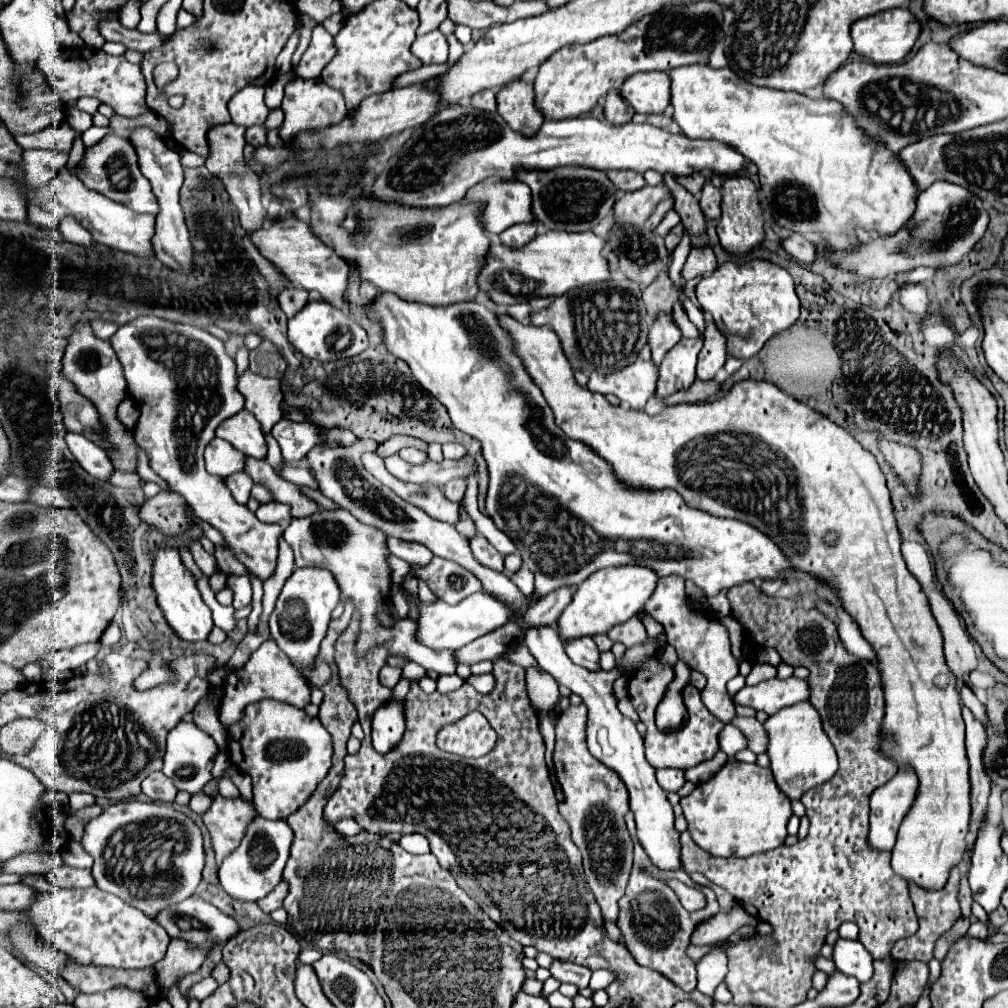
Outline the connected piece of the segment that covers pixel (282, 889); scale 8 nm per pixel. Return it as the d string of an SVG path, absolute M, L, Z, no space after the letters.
M282 880L270 896L266 896L264 900L260 900L260 902L258 902L258 906L260 906L266 914L270 914L272 910L276 910L276 908L280 908L280 906L282 906L282 902L284 902L286 894L288 894L288 884Z

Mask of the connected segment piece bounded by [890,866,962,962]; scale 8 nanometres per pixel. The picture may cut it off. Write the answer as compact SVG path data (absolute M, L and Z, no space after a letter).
M952 868L950 872L950 878L946 882L944 888L940 890L924 890L920 888L918 884L912 884L908 882L908 890L910 890L910 898L914 902L914 908L916 908L916 914L920 916L920 928L914 936L910 938L904 938L904 940L898 940L894 946L892 946L892 952L890 956L896 958L896 960L920 960L920 962L930 962L934 958L934 944L936 940L952 928L952 924L960 918L960 904L958 904L958 886L960 886L960 868Z

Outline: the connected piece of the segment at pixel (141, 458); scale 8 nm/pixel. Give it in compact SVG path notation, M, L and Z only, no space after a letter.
M138 446L138 466L137 466L137 473L140 475L140 477L148 482L148 481L153 481L164 490L164 492L172 492L172 488L168 488L162 480L160 480L160 477L151 469L150 464L149 464L149 459L144 451L143 448Z

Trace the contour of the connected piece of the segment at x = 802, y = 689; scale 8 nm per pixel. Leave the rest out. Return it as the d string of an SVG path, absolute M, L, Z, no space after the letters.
M794 676L788 680L772 678L756 686L744 686L732 696L734 704L750 706L766 714L776 714L784 706L792 706L802 700L808 700L808 684Z

